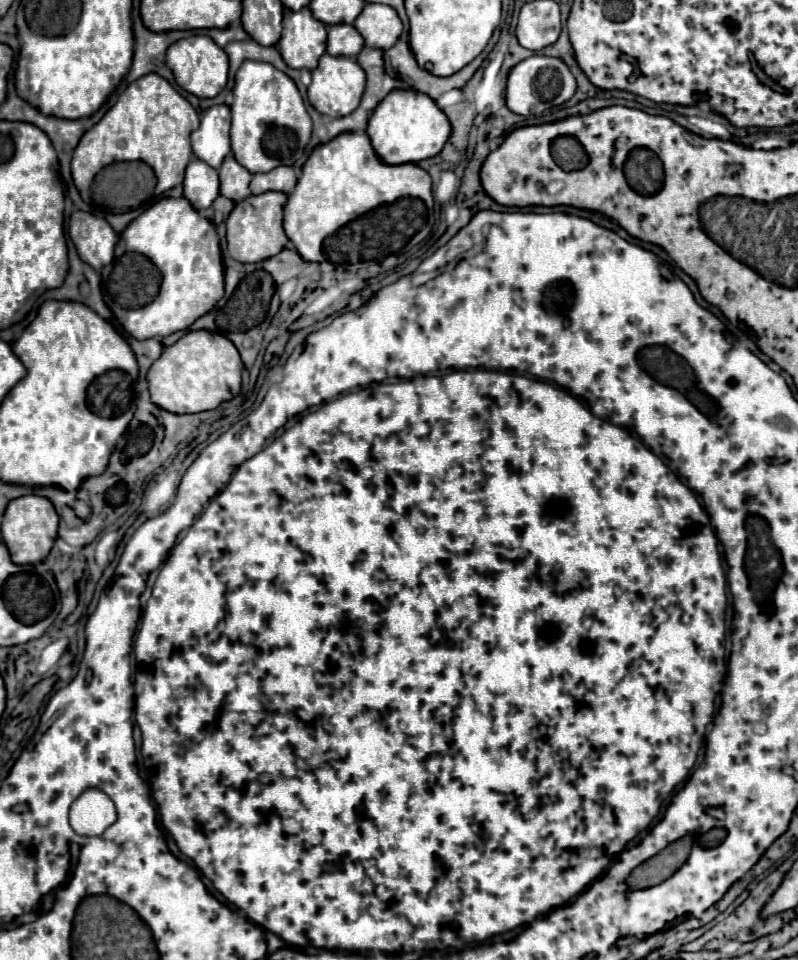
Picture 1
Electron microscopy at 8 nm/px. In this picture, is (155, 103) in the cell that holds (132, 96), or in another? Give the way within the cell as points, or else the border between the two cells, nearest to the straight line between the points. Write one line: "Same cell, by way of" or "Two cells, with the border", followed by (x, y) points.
Same cell, by way of (143, 101)

